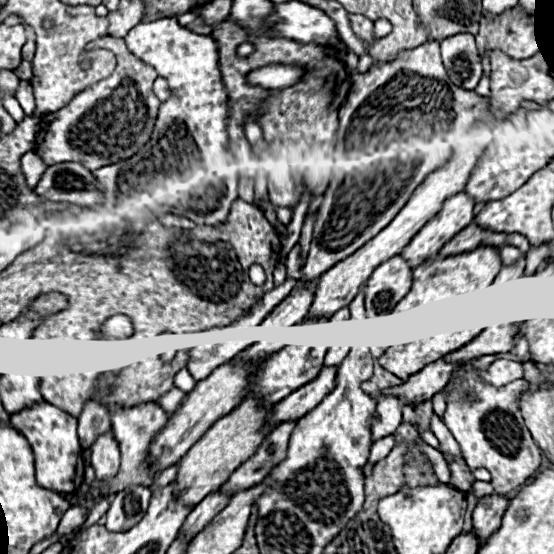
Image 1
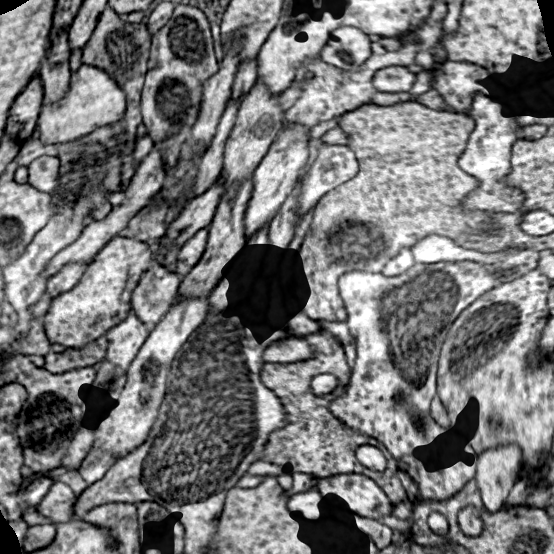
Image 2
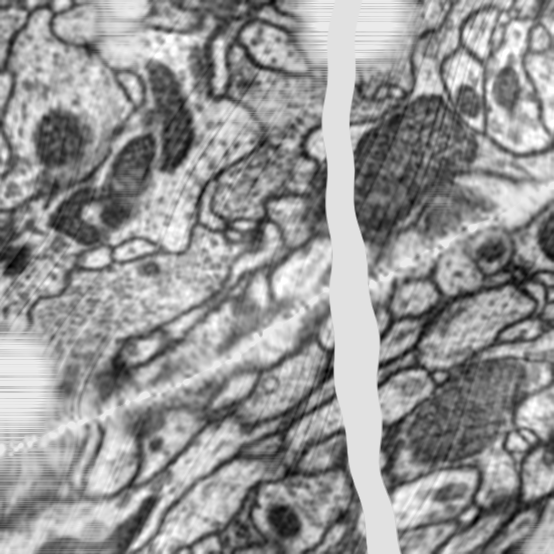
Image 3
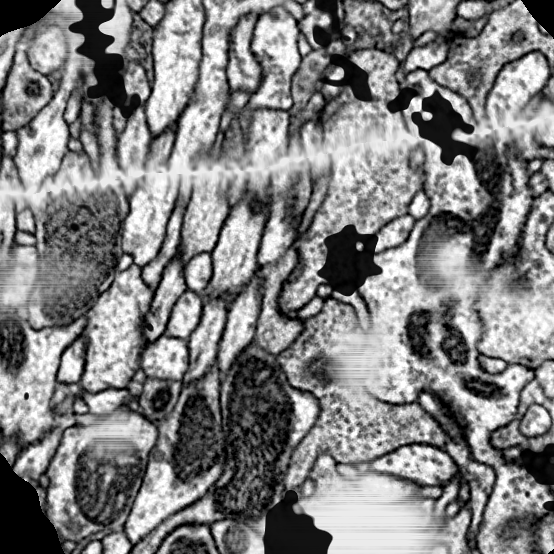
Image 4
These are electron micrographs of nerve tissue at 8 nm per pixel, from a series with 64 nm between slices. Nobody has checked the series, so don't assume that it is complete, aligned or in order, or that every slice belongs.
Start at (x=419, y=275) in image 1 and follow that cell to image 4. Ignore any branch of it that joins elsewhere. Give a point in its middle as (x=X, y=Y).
(x=113, y=333)

